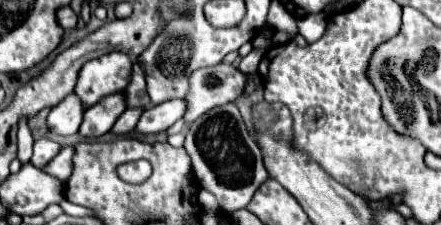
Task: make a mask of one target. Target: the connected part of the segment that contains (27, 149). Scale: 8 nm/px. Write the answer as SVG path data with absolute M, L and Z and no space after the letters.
M20 120L20 126L18 126L18 160L20 160L20 164L28 164L30 162L32 144L34 144L34 140L32 140L28 122Z

